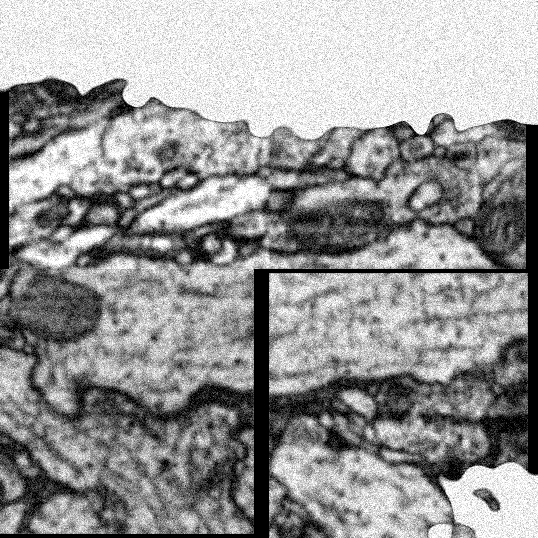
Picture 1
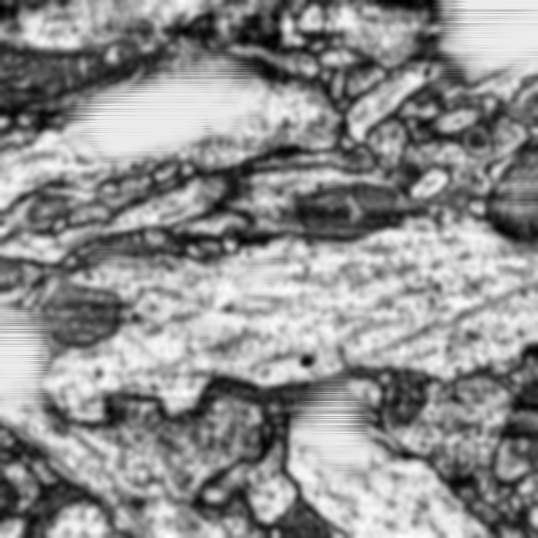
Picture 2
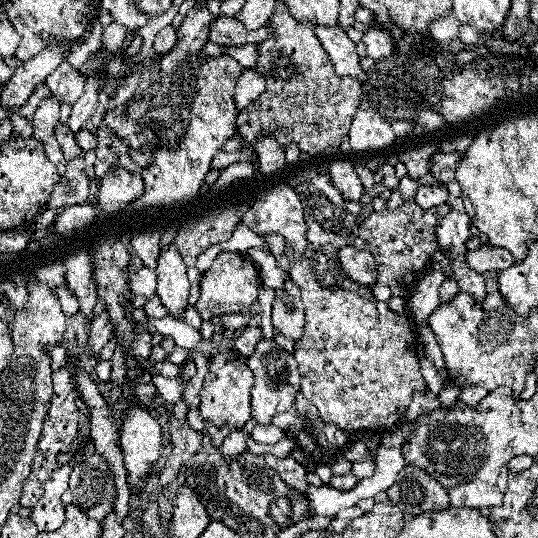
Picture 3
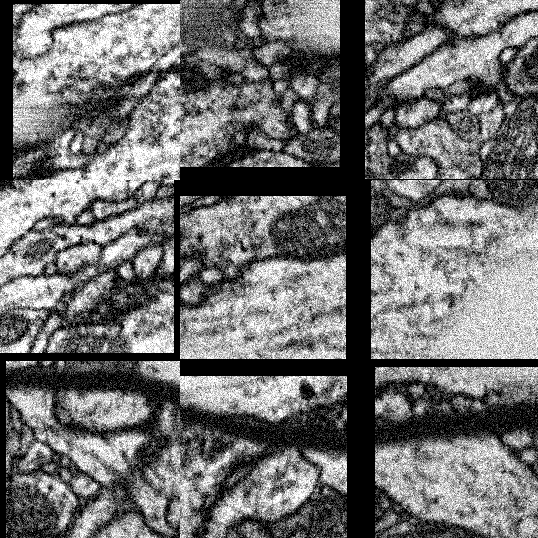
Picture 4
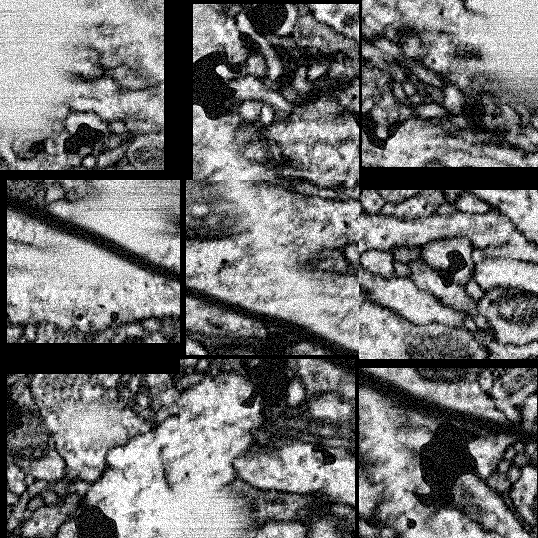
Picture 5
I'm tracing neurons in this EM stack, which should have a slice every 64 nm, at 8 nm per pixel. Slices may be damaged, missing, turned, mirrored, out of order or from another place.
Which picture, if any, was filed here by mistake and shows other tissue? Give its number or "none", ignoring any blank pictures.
3

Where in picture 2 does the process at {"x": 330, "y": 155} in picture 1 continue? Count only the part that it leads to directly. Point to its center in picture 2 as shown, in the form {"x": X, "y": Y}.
{"x": 368, "y": 110}

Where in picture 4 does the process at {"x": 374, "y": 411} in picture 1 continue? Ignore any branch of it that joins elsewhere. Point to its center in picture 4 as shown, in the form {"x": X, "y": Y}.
{"x": 393, "y": 406}

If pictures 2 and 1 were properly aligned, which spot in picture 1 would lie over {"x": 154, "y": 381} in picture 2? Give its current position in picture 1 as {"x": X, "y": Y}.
{"x": 139, "y": 376}

